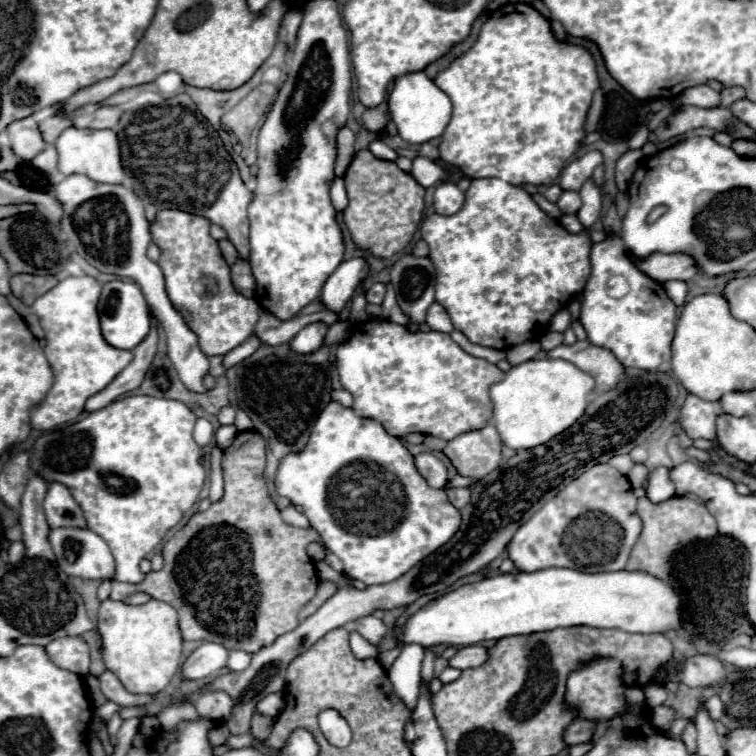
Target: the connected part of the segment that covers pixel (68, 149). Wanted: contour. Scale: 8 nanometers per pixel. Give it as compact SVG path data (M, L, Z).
M67 128L55 142L59 154L59 172L65 176L69 174L83 174L95 182L105 184L121 184L125 178L125 170L119 156L119 140L113 130L81 130L81 128Z

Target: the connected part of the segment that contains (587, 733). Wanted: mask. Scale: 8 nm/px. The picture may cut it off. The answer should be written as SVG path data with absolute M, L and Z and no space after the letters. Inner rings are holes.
M577 720L577 722L571 722L565 728L563 742L565 742L565 746L583 744L583 742L591 740L591 734L593 734L593 722L589 722L589 720Z

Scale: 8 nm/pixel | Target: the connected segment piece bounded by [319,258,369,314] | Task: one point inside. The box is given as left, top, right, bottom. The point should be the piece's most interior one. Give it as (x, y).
(338, 290)

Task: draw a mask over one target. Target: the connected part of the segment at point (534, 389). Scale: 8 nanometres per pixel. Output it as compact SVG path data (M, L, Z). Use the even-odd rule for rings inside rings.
M537 358L513 366L507 376L491 386L493 420L505 446L527 450L549 442L553 436L571 428L589 406L589 394L595 390L595 380L587 372L565 360Z

